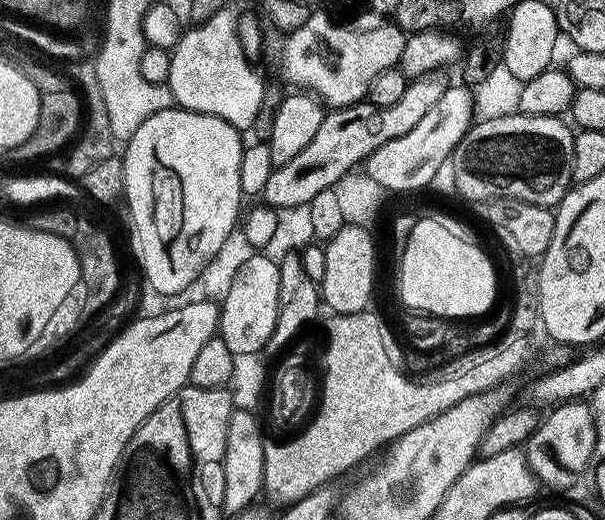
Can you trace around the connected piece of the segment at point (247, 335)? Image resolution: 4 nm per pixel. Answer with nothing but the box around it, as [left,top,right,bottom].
[219,255,279,353]

